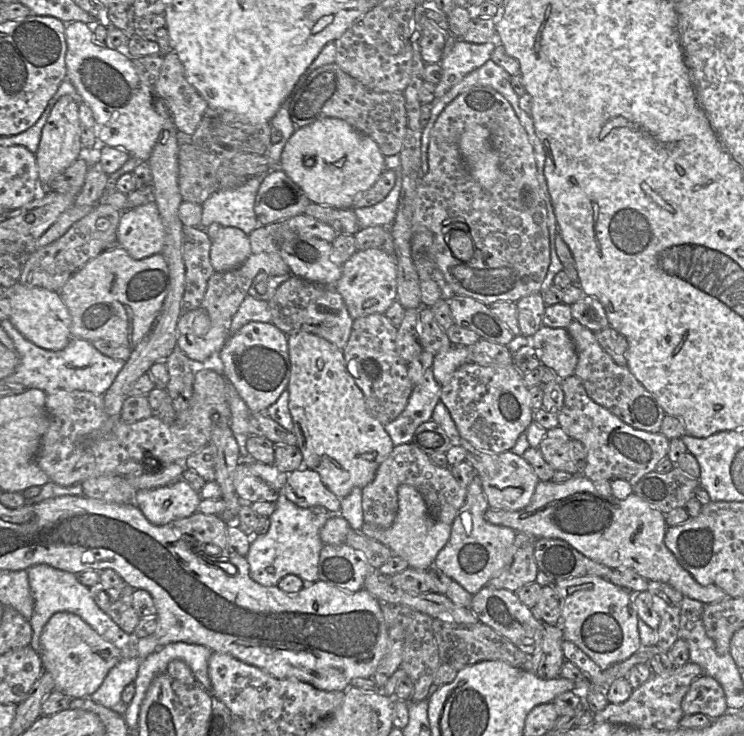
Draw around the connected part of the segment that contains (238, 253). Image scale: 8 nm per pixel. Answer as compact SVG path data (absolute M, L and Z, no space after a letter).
M222 226L212 240L210 261L215 271L224 272L242 265L250 254L249 235L233 226Z

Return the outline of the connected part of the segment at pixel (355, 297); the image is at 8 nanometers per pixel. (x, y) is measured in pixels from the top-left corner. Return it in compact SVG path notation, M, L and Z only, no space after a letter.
M381 248L357 250L342 266L341 278L335 288L342 296L350 316L355 319L373 313L385 314L386 310L397 299L397 270L394 255L389 255Z

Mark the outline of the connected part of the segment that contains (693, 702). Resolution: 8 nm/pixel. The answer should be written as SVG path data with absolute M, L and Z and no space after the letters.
M700 675L692 681L681 702L684 714L702 713L714 720L728 711L721 685L708 675Z

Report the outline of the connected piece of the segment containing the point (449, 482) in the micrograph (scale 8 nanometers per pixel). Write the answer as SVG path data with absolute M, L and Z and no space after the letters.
M433 419L419 425L411 443L394 446L389 456L378 467L374 479L362 489L364 523L380 529L389 528L398 512L397 489L400 485L407 484L421 494L433 519L451 525L465 502L467 487L458 483L450 467L438 466L429 457L435 452L445 453L450 446L451 439Z

